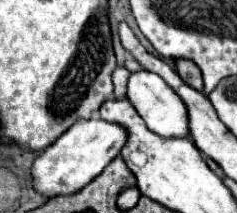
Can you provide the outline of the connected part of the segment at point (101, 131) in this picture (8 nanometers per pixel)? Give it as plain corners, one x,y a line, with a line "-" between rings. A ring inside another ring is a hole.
89,119
89,121
75,121
49,149
43,149
33,163
33,181
35,189
47,197
55,195
71,195
85,187
91,179
95,179
117,155
119,149
127,143
127,131
121,125
103,119

